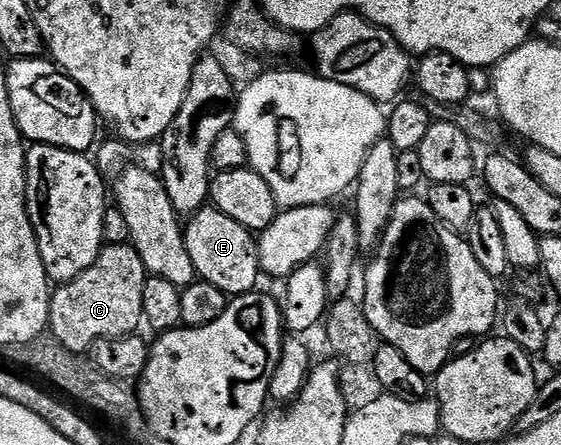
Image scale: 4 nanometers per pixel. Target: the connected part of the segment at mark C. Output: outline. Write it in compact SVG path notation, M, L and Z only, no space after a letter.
M122 243L116 247L107 245L99 252L97 261L85 269L71 283L64 283L54 288L51 297L51 321L49 331L53 338L65 349L76 353L90 352L91 346L99 339L116 339L140 330L144 322L143 294L145 281L149 278L141 257L134 247Z

